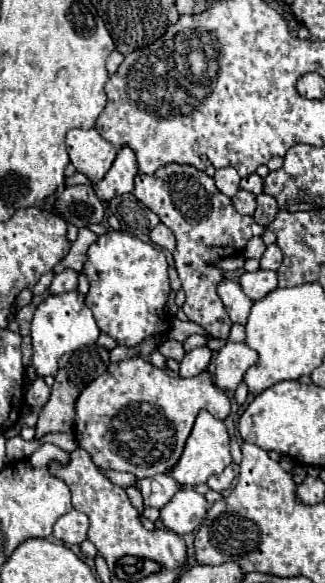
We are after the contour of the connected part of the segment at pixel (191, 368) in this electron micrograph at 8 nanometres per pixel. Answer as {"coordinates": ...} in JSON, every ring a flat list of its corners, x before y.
{"coordinates":[[196,347,192,349,188,355,184,355,184,359,180,361,180,375,182,377,194,377,200,375,202,371,206,371,208,363,212,359,212,351,208,347]]}

